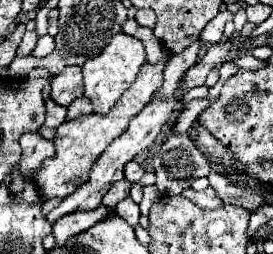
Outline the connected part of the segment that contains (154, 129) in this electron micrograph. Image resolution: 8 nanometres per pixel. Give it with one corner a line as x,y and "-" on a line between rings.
197,38
197,42
191,42
191,46
187,46
187,50
183,50
181,54
175,54
175,56
169,58
169,62
167,62
167,66
165,66
165,82
163,82
161,90
153,94
151,102
141,110
141,114
137,114
137,116
129,122
129,128
127,128
119,138
115,138
115,142
111,142
111,146
99,156
97,164
93,166
93,172
91,172
89,182
85,182
83,186
79,186
75,194
67,196
55,210
51,210
51,212
47,214
47,220
49,220
51,224
55,224
61,216
65,216
65,214
69,214
69,212
75,212
75,210
93,210
93,208
97,208
97,206
101,204
101,198
107,194
107,190
109,190
115,182
123,180
123,166
125,166
127,162
131,162
137,154
141,154
143,150
147,150
147,148
157,140
157,136
161,134
163,126
167,126
167,124
173,122
173,120
171,120
171,118
173,118
173,112
177,114
177,112
183,108
181,100
177,98
177,92
181,90
181,82
183,82
185,72
187,72
189,68
193,68
193,66
199,62
199,50
201,50
201,46
203,46
203,42

